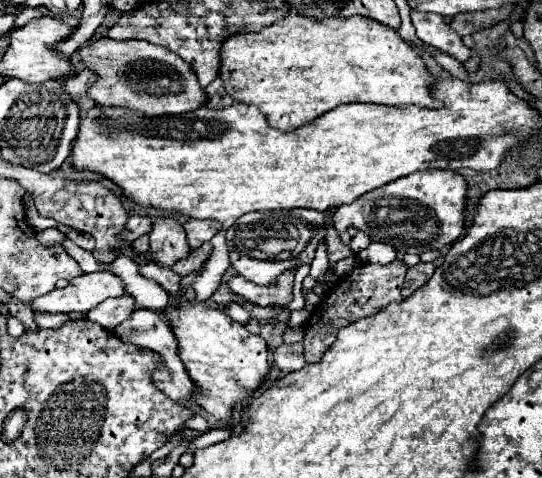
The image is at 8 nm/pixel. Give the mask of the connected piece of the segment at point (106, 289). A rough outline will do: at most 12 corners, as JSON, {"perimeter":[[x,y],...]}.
{"perimeter":[[111,272],[81,274],[37,296],[35,314],[81,314],[123,282]]}

